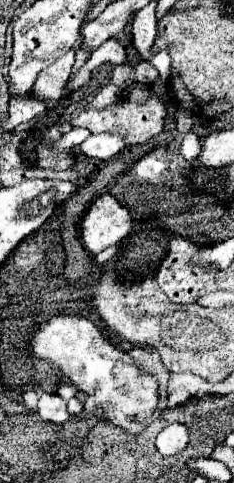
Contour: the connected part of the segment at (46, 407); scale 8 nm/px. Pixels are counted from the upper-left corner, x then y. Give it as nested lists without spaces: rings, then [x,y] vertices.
[[[40,393],[38,415],[50,423],[56,423],[56,425],[64,425],[70,419],[66,401],[56,393]]]

